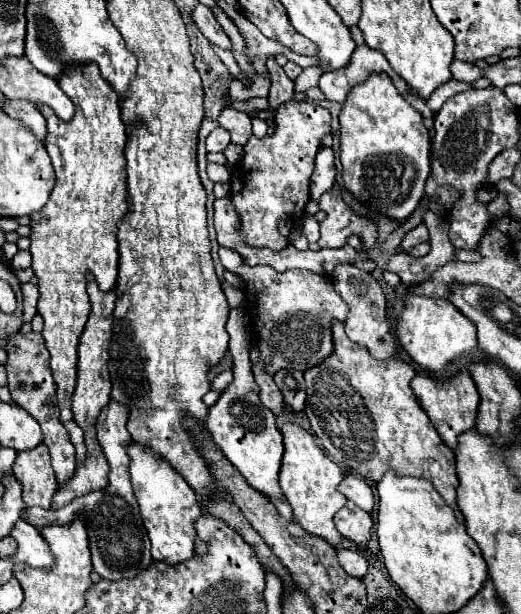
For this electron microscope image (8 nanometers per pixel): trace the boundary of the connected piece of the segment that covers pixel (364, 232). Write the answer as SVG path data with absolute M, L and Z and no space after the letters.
M334 184L318 200L320 210L326 212L326 218L320 222L320 248L342 248L350 234L360 236L368 248L374 248L376 224L352 212L344 204L340 193L340 186Z

